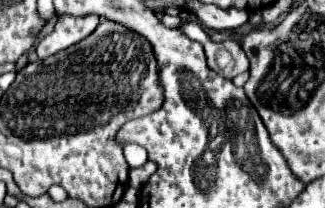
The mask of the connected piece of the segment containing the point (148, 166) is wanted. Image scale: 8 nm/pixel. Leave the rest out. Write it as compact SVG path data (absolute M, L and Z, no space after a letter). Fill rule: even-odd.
M148 160L144 166L130 170L130 182L128 182L128 184L130 184L132 188L140 190L140 188L144 186L144 182L148 182L148 178L150 178L154 172L156 172L156 164L154 164L152 160Z

